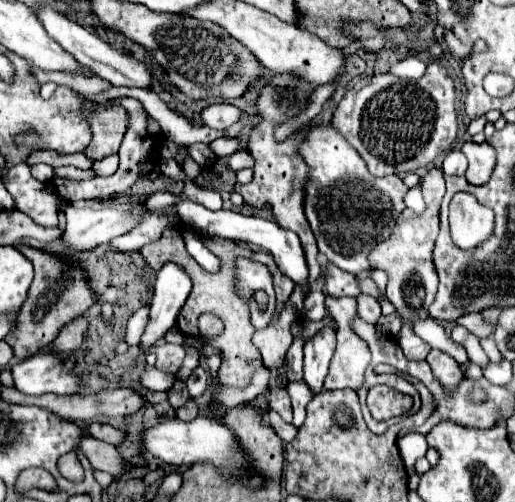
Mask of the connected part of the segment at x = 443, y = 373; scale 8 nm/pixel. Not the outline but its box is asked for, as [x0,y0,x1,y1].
[426,349,462,389]

